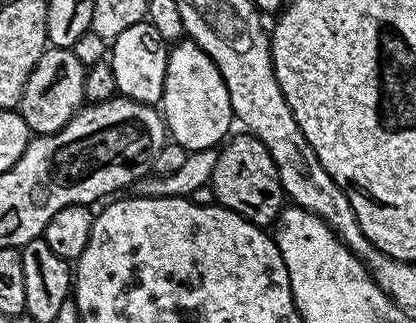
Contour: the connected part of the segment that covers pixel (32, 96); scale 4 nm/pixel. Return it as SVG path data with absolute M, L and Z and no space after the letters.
M48 46L43 56L37 61L37 65L33 65L33 73L29 73L29 81L25 81L25 89L21 93L21 101L17 108L19 116L23 118L25 125L29 125L32 133L35 135L57 133L76 115L79 108L84 106L85 99L83 98L88 94L85 89L86 76L87 68L81 65L81 61L77 61L74 50Z

